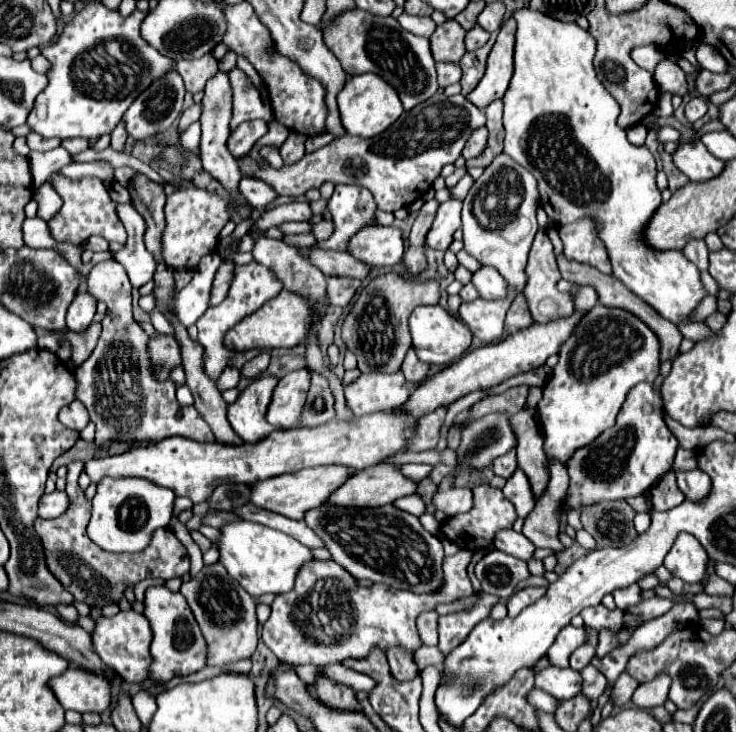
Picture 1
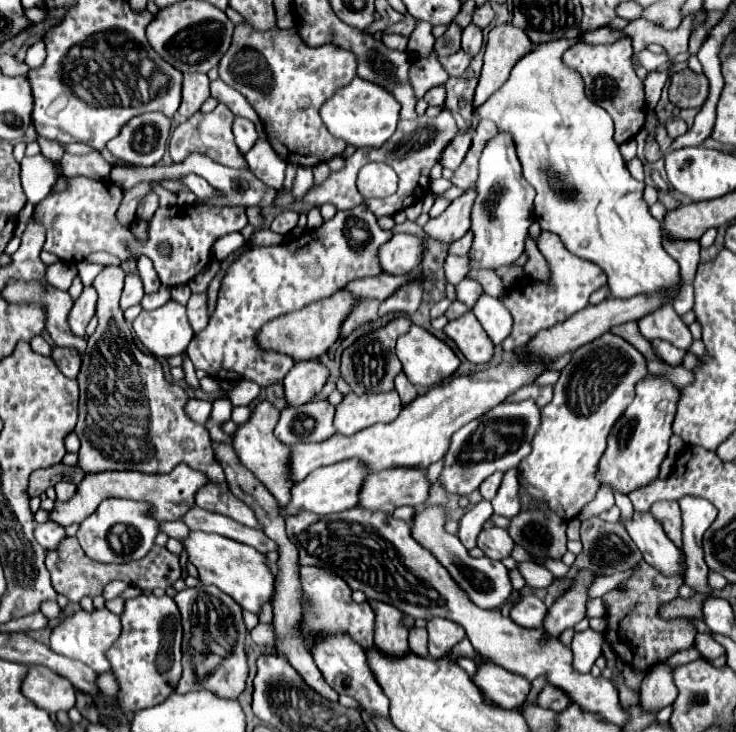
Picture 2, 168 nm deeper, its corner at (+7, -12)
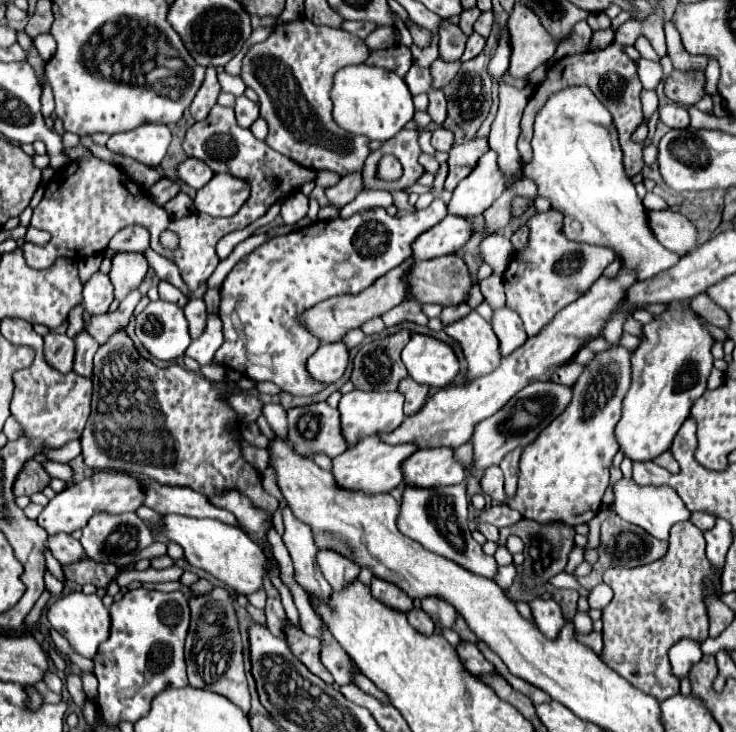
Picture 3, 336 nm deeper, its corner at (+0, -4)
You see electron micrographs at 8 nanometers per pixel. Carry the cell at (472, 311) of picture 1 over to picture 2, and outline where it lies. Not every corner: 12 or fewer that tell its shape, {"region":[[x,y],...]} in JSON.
{"region":[[471,312],[443,332],[471,364],[487,364],[493,344]]}

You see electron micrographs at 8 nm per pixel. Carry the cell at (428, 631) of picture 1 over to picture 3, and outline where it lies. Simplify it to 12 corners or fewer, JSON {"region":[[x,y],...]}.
{"region":[[424,610],[406,614],[412,628],[420,634],[430,636],[434,622]]}

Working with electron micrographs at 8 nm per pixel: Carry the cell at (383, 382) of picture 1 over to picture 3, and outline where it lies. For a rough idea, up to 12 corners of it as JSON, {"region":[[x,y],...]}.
{"region":[[352,390],[338,410],[348,444],[404,420],[400,392]]}

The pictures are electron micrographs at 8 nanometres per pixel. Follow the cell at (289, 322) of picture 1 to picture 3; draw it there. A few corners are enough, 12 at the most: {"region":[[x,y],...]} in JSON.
{"region":[[402,266],[368,290],[328,298],[302,322],[322,344],[340,342],[406,298]]}

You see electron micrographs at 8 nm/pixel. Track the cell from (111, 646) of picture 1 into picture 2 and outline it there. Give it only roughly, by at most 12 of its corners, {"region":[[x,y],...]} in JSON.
{"region":[[107,608],[77,610],[51,630],[53,652],[109,672],[121,634]]}

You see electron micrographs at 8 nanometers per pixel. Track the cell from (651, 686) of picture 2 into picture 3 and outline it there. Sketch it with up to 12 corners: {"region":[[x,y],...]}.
{"region":[[680,640],[670,650],[672,674],[682,680],[700,662],[700,644]]}

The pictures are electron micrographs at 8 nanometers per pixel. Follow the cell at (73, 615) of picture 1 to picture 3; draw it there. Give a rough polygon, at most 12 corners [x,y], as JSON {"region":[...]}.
{"region":[[46,572],[46,590],[50,596],[60,596],[64,584]]}

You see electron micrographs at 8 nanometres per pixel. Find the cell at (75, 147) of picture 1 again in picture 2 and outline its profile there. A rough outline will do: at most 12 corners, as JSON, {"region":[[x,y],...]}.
{"region":[[37,136],[41,154],[61,160],[63,146],[55,140]]}

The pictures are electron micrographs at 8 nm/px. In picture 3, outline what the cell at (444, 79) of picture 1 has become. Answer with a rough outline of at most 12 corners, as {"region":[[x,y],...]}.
{"region":[[442,90],[428,92],[428,114],[432,122],[446,118],[446,98]]}

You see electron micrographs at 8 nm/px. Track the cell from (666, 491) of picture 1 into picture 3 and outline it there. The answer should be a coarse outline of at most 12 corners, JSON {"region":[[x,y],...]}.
{"region":[[690,520],[662,560],[606,570],[602,660],[658,700],[668,650],[708,638],[712,568]]}

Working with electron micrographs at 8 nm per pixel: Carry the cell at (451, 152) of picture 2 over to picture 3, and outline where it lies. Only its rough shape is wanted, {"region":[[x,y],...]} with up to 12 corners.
{"region":[[434,130],[432,146],[438,152],[450,152],[454,134],[450,130]]}

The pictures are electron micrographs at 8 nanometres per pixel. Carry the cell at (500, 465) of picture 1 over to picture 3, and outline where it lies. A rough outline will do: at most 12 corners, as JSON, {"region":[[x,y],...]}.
{"region":[[498,466],[484,472],[482,492],[504,502],[504,474]]}

